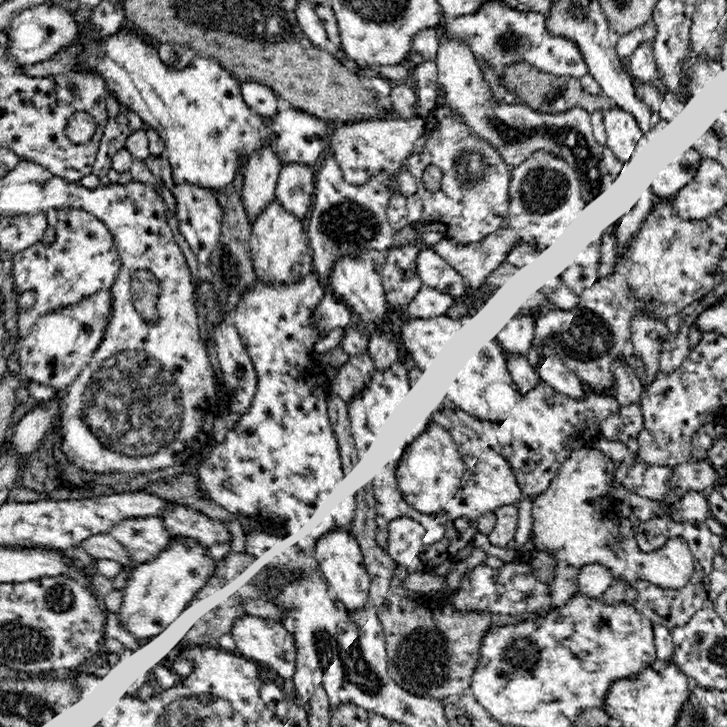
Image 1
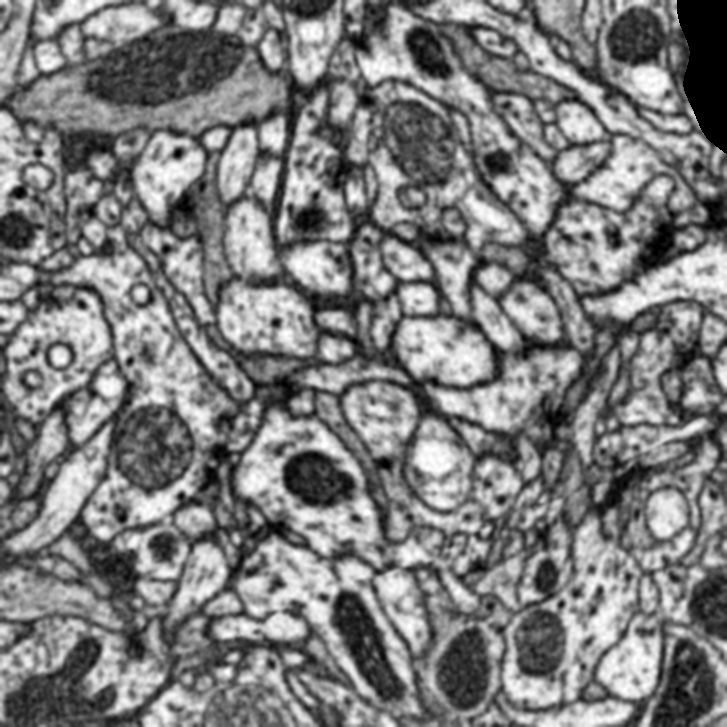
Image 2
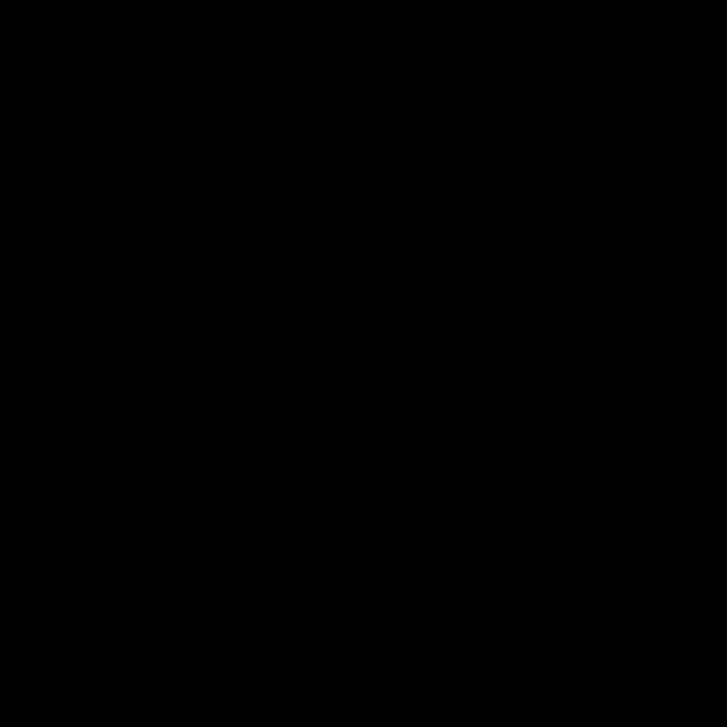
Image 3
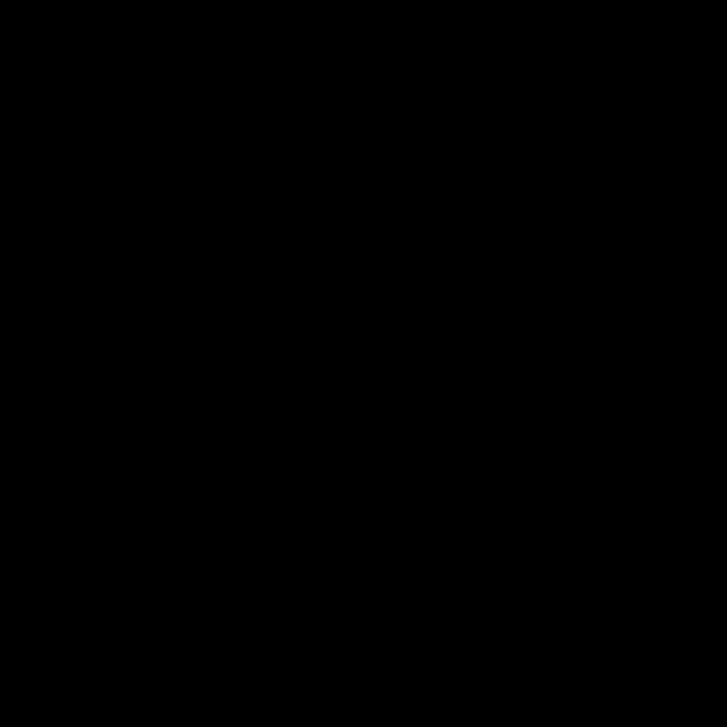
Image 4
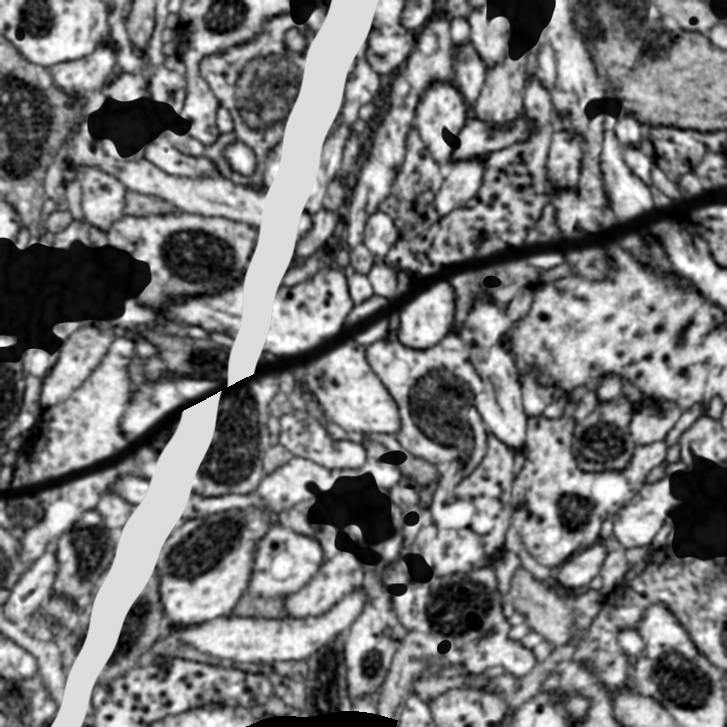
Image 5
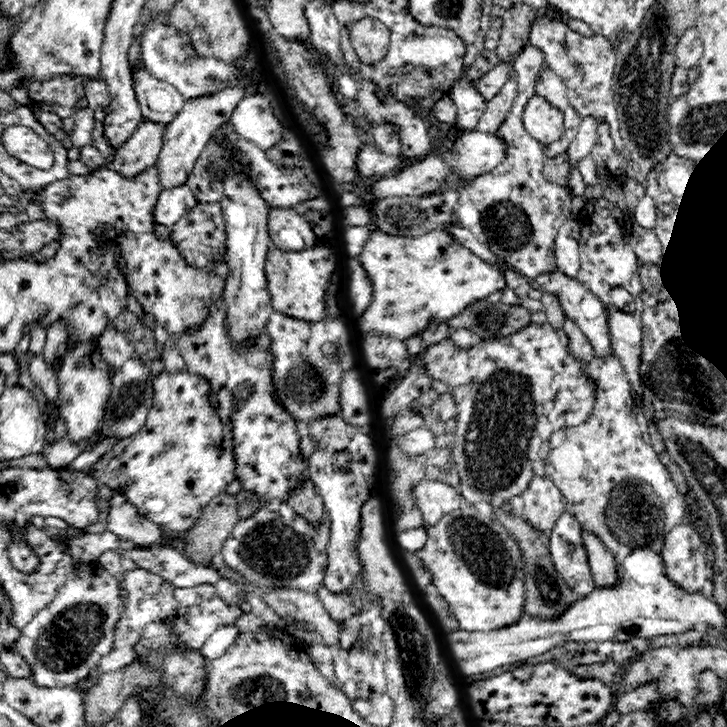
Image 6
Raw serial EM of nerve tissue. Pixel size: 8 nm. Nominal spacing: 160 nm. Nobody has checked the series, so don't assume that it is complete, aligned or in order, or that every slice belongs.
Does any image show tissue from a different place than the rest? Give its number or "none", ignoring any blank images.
none

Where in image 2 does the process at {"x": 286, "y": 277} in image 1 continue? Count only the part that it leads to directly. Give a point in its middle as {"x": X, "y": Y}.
{"x": 251, "y": 250}

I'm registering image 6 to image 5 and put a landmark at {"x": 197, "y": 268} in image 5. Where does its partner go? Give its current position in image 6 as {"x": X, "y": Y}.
{"x": 510, "y": 235}

